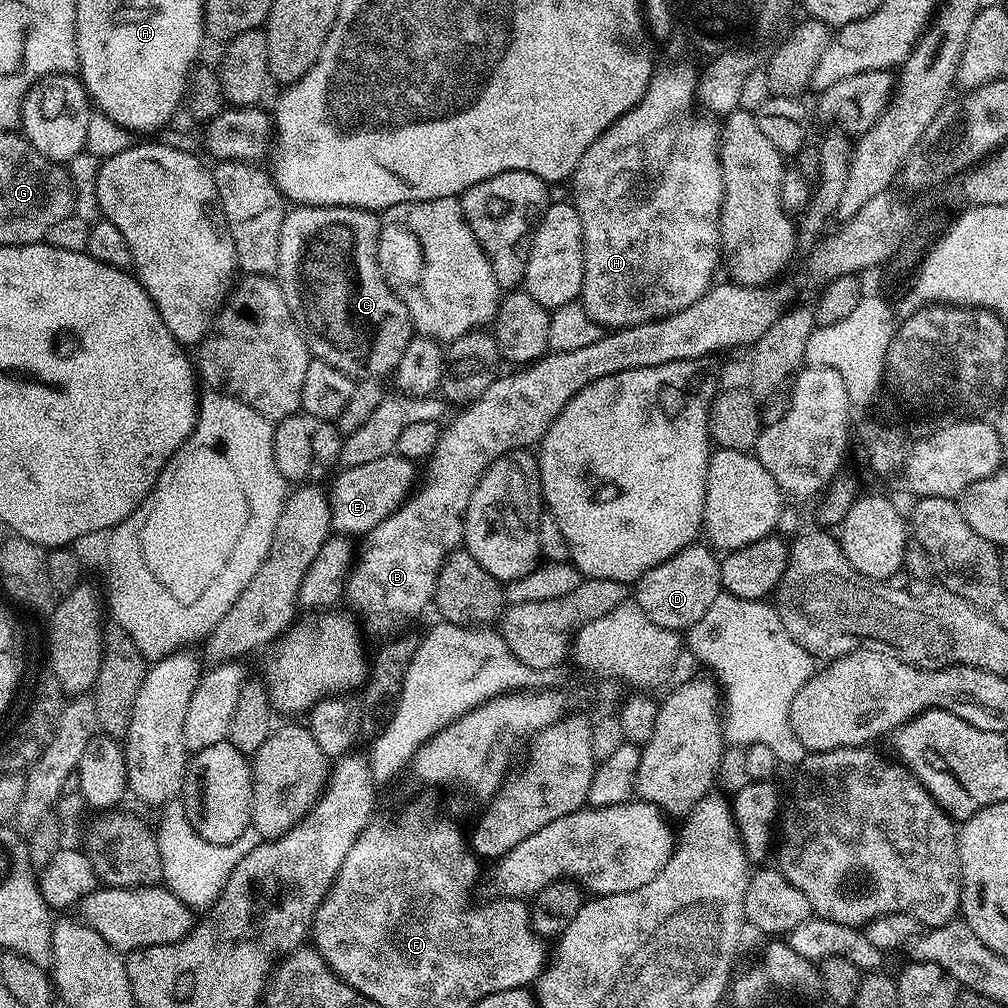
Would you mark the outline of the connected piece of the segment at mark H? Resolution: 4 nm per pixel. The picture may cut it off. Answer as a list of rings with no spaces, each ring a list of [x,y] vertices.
[[[684,62],[653,71],[644,97],[593,142],[570,177],[570,200],[582,218],[584,235],[584,281],[579,299],[604,330],[661,320],[698,302],[712,287],[712,275],[722,264],[721,125],[711,115],[696,113],[698,72],[680,63]]]

